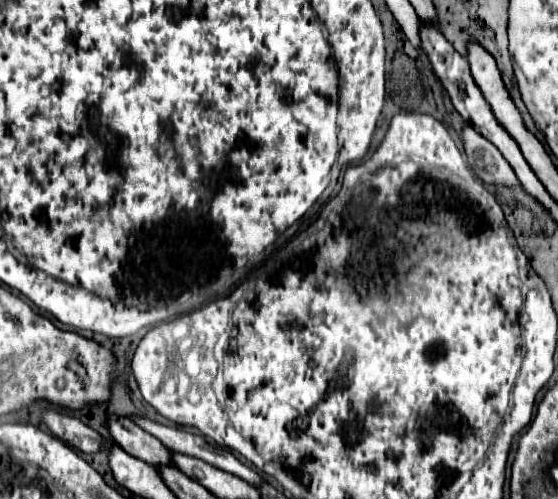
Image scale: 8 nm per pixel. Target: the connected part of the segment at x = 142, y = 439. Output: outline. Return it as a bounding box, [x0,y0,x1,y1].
[108,417,174,467]

